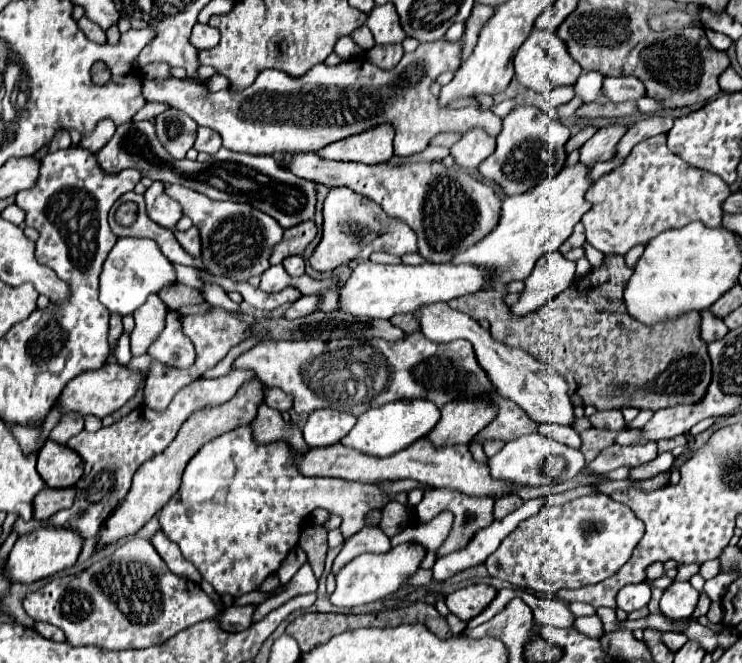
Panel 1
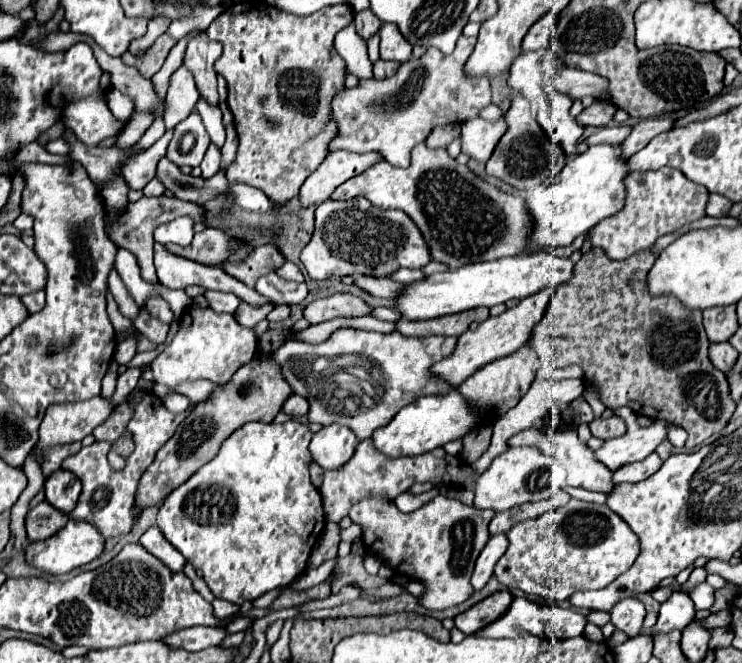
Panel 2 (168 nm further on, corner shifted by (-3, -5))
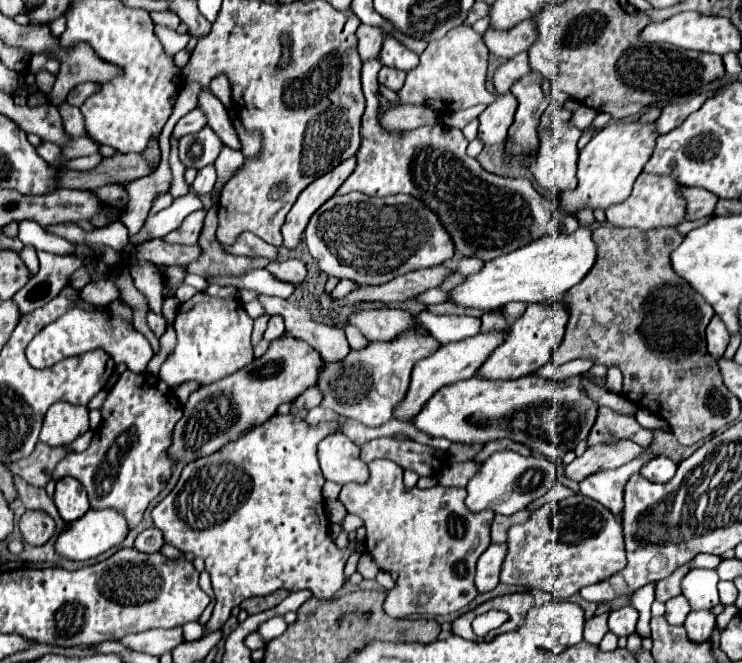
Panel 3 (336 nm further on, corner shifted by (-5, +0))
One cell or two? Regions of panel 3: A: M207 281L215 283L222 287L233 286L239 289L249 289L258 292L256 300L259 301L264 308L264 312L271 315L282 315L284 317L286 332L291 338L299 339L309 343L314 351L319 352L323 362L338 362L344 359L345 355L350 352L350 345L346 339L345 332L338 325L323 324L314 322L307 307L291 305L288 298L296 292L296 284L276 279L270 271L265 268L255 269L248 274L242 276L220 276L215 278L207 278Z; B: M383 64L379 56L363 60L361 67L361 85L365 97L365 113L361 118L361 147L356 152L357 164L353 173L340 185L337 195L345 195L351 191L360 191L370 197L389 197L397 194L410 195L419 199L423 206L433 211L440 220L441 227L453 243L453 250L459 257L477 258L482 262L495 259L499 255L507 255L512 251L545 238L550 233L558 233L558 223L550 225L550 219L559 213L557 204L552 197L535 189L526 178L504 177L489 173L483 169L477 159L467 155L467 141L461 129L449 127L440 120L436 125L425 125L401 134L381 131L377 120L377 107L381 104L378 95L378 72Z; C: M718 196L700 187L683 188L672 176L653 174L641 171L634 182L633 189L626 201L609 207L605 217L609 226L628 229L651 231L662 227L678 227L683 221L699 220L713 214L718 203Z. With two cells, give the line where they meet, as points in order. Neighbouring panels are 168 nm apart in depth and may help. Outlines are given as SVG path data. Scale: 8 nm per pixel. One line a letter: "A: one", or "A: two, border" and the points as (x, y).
A: two, border (259, 294), (281, 296), (286, 300)
B: one
C: two, border (683, 188), (682, 193), (686, 200), (687, 218)

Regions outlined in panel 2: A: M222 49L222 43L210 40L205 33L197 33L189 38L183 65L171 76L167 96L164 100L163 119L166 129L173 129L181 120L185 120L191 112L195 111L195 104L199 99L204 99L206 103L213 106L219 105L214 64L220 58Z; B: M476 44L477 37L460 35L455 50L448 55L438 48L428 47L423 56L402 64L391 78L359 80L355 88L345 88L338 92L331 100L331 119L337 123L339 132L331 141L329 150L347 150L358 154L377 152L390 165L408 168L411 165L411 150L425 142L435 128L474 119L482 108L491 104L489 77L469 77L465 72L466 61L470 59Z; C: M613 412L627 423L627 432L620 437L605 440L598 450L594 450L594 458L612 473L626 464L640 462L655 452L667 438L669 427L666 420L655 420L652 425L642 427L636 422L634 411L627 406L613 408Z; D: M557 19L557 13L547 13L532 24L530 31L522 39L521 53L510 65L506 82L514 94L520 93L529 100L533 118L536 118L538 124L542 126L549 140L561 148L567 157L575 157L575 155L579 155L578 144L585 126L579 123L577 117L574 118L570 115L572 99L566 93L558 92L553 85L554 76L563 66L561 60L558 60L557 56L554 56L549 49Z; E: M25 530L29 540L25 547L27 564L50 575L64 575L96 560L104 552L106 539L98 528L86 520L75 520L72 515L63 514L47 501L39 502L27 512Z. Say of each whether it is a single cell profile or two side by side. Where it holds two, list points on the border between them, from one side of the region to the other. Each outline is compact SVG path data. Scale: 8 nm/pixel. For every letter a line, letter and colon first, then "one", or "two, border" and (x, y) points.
A: two, border (183, 64), (193, 77), (199, 98)
B: one
C: one
D: two, border (548, 48), (523, 51), (521, 53)
E: two, border (69, 515), (67, 521), (58, 531), (44, 539), (29, 542)

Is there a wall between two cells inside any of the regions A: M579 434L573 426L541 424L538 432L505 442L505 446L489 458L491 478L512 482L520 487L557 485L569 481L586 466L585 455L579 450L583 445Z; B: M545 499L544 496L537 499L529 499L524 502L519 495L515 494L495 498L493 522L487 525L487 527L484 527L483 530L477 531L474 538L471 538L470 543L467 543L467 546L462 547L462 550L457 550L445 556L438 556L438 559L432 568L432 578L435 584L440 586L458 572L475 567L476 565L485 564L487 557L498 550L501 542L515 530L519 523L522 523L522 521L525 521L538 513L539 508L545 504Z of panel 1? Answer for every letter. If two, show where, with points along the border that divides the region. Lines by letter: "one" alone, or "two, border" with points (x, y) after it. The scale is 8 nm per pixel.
A: two, border (537, 432), (558, 441), (578, 449)
B: two, border (523, 501), (516, 509), (511, 510), (502, 518), (494, 519)

